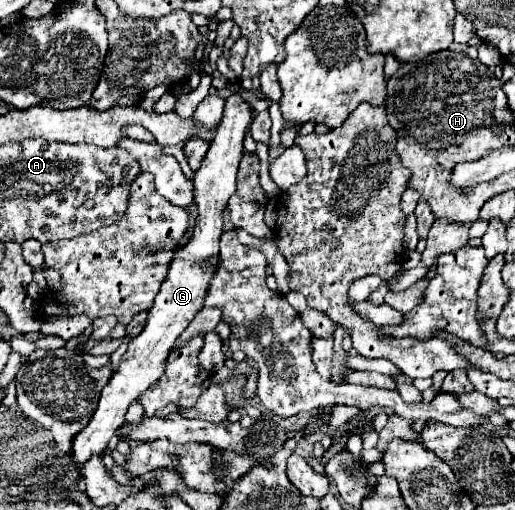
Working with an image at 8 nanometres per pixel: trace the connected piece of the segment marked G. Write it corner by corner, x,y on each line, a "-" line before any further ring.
240,95
228,97
224,117
216,127
216,139
210,143
210,149
202,161
202,167
196,171
194,201
198,207
198,217
196,217
194,233
190,241
186,241
186,245
174,255
168,279
162,283
162,289
156,295
154,307
148,313
148,323
144,331
128,343
128,351
120,359
118,369
114,371
108,385
102,389
98,409
94,411
90,423
74,437
72,449
70,449
70,455
72,455
70,465
64,467
64,473
56,477
52,485
56,493
66,493
74,489
78,485
78,479
82,477
80,473
82,465
90,461
90,457
94,455
104,455
110,437
124,425
126,421
124,415
130,403
136,401
156,379
162,377
168,355
172,353
172,345
176,343
176,337
180,337
180,333
188,327
192,317
204,307
204,293
208,293
208,281
216,273
218,255
220,255
218,243
224,233
222,215
228,207
228,199
236,191
236,173
242,159
242,141
250,121
252,121
252,111
248,103

